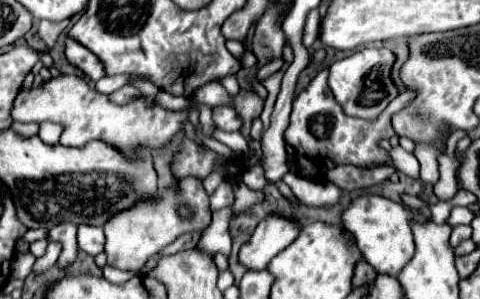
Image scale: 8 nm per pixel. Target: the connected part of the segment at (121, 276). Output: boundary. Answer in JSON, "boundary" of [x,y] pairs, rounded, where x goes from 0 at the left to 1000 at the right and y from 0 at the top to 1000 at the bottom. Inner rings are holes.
{"boundary":[[[227,886],[210,893],[210,906],[215,906],[215,926],[219,926],[223,940],[235,940],[235,946],[260,946],[265,933],[281,926],[281,906],[248,906],[248,900],[235,900],[235,893],[227,893]]]}

